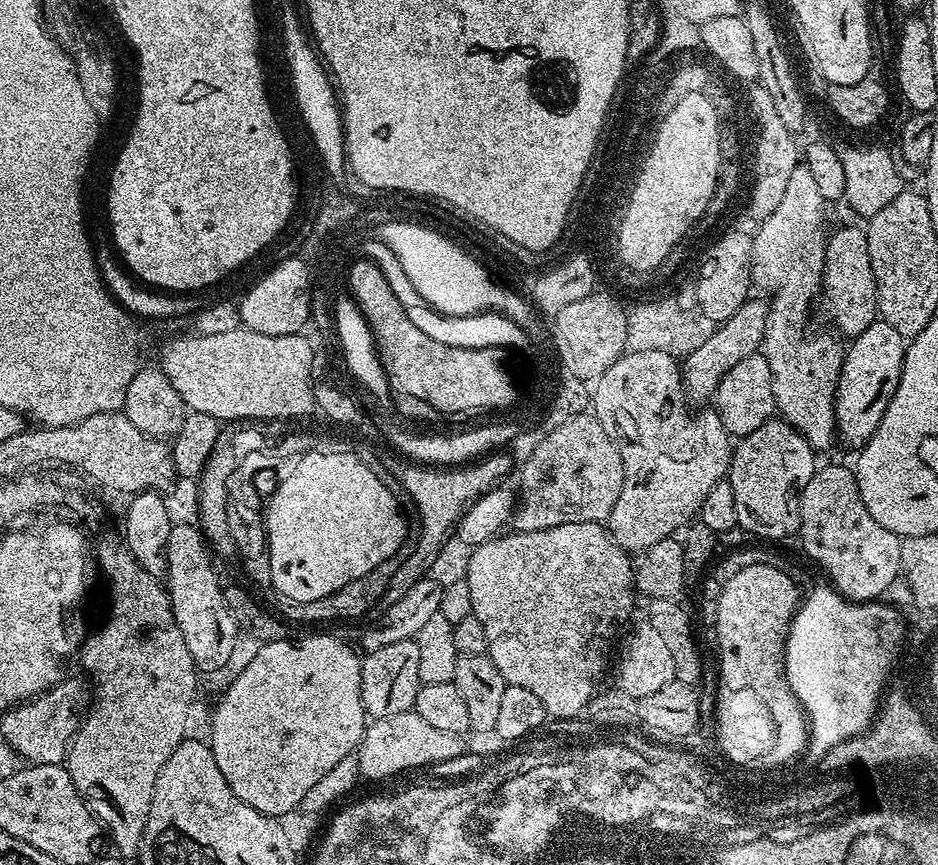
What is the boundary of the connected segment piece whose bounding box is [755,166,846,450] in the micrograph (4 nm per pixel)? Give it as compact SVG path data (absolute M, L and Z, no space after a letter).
M798 166L791 171L790 180L784 182L787 195L782 195L783 204L776 209L776 215L768 220L760 232L760 237L756 241L755 253L755 268L758 274L758 282L761 289L768 290L768 288L776 288L776 293L770 296L770 303L768 306L768 321L766 322L766 330L764 331L764 343L762 345L762 355L766 358L766 362L770 366L770 374L772 375L772 385L774 386L774 398L776 399L776 412L789 424L794 426L806 438L806 442L810 444L812 449L821 450L820 448L828 448L833 443L837 443L838 437L836 435L836 415L834 414L834 402L836 401L836 383L840 377L840 367L844 361L845 349L840 348L840 344L828 332L815 332L814 329L808 328L808 311L812 308L812 299L816 296L822 288L822 281L825 279L824 273L824 252L826 241L826 229L824 230L824 208L826 208L826 201L822 198L822 194L818 194L818 186L814 182L814 177L810 175L810 170L803 166Z

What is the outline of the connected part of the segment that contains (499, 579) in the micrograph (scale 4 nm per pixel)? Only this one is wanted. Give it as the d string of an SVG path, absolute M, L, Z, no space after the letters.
M570 522L566 526L550 526L546 530L534 530L533 532L512 530L509 533L509 536L497 534L485 544L475 545L471 549L472 557L468 560L468 573L466 573L472 603L471 615L476 616L478 622L482 622L482 627L486 630L486 642L488 643L486 654L494 662L494 666L498 666L498 674L502 674L505 684L522 686L525 690L531 690L542 702L549 717L556 720L576 718L579 712L581 715L587 709L590 698L598 691L596 683L599 682L604 667L606 669L609 667L614 645L618 640L616 631L621 627L620 632L629 623L628 615L632 612L632 596L634 597L633 557L612 541L607 527L600 522Z

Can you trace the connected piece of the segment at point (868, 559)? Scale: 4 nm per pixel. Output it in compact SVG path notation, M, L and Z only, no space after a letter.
M840 464L817 467L800 495L798 536L804 539L809 558L817 560L828 571L831 587L850 600L875 601L901 575L901 537L870 518L851 467L843 468Z

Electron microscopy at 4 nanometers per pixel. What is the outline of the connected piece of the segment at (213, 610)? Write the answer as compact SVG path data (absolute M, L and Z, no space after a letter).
M173 523L166 558L166 587L172 598L178 630L182 630L182 639L186 642L186 650L190 650L190 658L194 658L201 673L216 672L231 662L236 652L238 629L226 604L225 585L220 584L220 576L212 565L213 553L195 523Z

